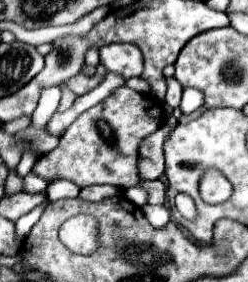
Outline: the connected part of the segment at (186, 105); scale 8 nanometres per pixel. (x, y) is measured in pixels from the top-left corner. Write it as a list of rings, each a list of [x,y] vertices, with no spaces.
[[[185,87],[183,89],[183,99],[181,99],[179,107],[181,107],[181,111],[185,115],[197,111],[199,107],[203,107],[203,93],[199,89],[195,89],[195,87]]]

